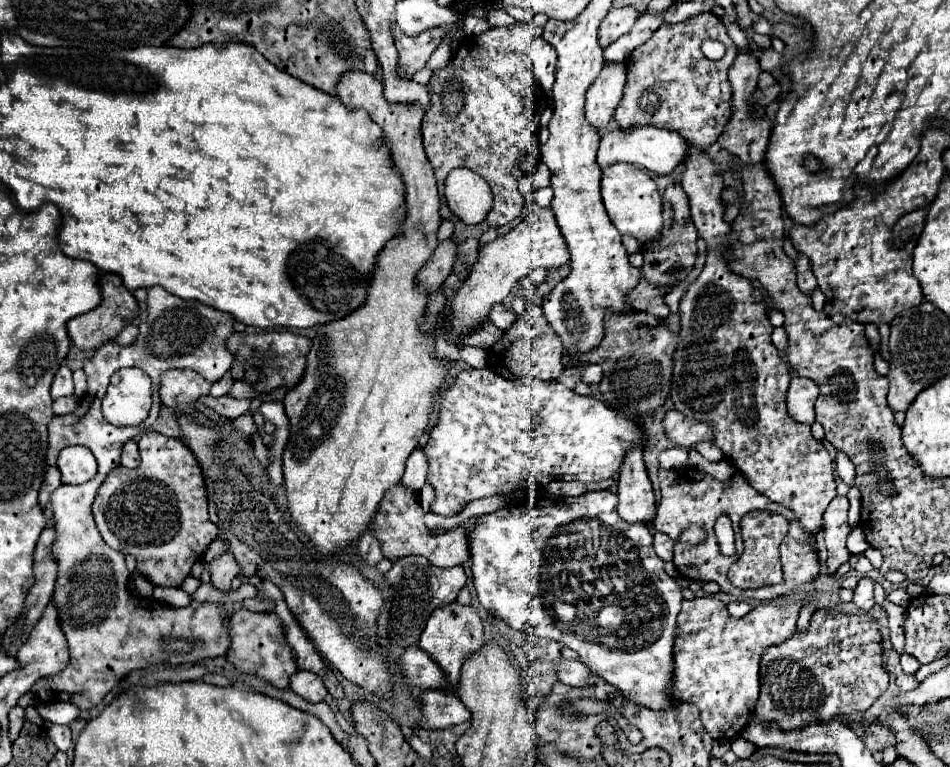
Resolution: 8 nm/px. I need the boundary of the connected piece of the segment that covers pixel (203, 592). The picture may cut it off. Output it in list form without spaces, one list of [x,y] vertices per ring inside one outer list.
[[[201,584],[191,598],[197,602],[227,602],[227,592],[215,592],[213,584]]]

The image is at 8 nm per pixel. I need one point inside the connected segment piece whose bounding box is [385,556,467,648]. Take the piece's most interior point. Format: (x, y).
(418, 588)

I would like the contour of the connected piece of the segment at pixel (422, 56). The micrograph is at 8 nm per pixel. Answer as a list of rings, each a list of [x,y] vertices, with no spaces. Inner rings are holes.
[[[393,24],[391,32],[393,32],[395,48],[399,52],[397,64],[399,64],[399,68],[405,70],[407,78],[411,78],[417,70],[421,70],[427,64],[429,56],[441,44],[441,40],[449,32],[449,28],[433,28],[433,30],[419,34],[417,38],[405,38],[403,36],[403,40],[401,40],[401,32],[399,32],[397,24]]]

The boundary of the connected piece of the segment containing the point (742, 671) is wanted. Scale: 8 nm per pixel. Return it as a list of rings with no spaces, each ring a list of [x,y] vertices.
[[[713,596],[683,600],[679,636],[675,642],[673,696],[701,710],[701,722],[713,740],[737,738],[753,716],[759,698],[761,654],[795,632],[801,604],[759,604],[747,616],[729,616],[725,604]]]

